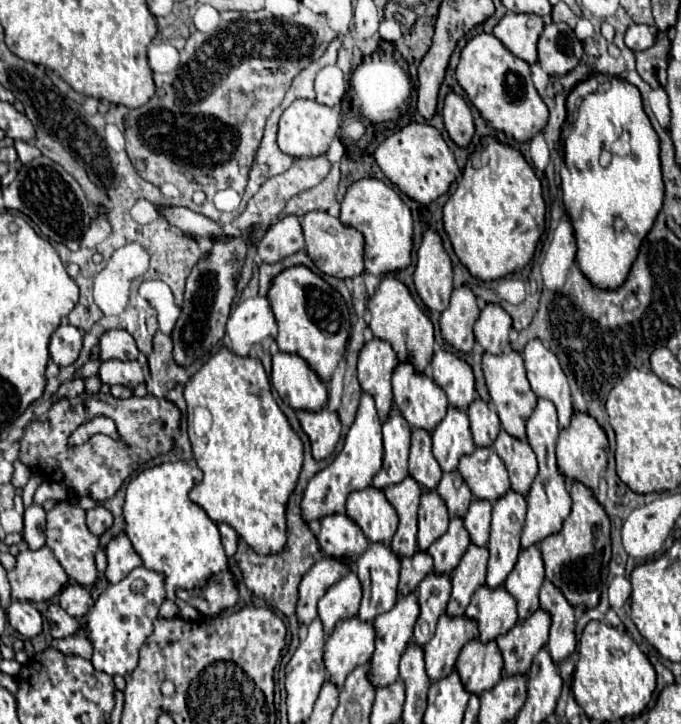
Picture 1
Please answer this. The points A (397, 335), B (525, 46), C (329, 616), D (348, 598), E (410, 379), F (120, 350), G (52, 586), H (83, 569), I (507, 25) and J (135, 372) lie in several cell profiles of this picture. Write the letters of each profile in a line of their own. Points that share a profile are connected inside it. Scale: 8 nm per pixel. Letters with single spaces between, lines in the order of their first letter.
A
B I
C D
E
F
G
H
J

